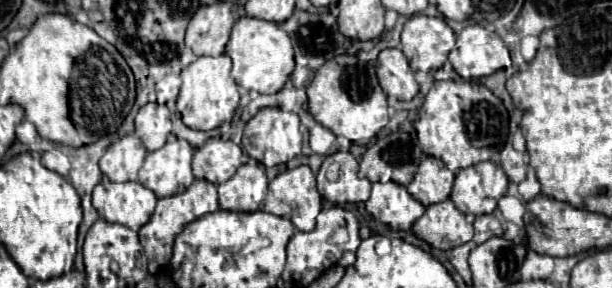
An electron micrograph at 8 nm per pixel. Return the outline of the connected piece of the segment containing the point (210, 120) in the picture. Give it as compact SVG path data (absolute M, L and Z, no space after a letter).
M201 56L181 72L181 92L177 98L177 112L185 126L193 130L213 130L223 122L231 120L239 106L239 90L231 78L231 58L229 56Z

